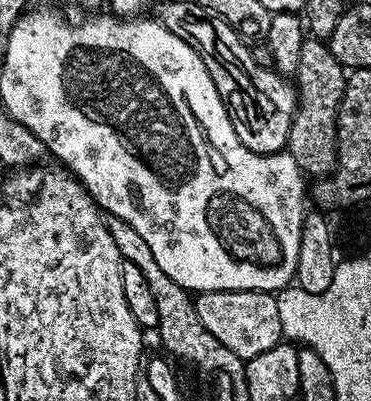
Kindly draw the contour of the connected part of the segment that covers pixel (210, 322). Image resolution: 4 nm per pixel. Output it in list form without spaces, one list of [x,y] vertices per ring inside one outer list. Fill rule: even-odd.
[[[246,289],[205,292],[194,298],[194,305],[203,327],[244,361],[269,351],[284,338],[277,298],[274,294]]]

